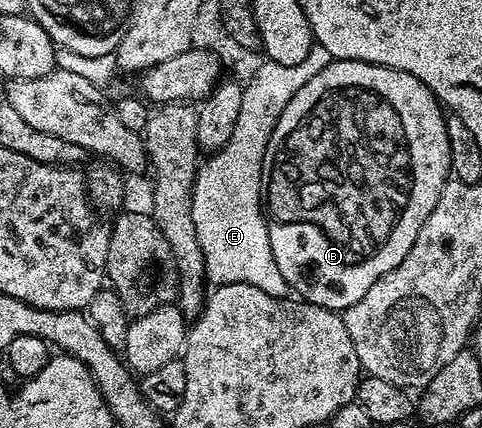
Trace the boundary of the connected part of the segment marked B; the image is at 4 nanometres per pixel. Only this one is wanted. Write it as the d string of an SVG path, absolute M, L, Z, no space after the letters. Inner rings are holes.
M333 59L326 68L318 71L318 75L314 75L314 79L310 79L310 83L306 83L306 87L294 95L294 99L290 99L290 103L286 103L286 111L282 111L262 159L260 188L262 208L268 222L270 251L274 251L274 263L278 263L278 271L282 271L282 279L286 279L289 290L311 305L333 311L343 311L358 303L358 299L362 299L362 295L374 287L378 278L386 275L386 271L394 271L394 267L398 267L398 263L410 255L410 247L414 247L414 239L418 239L422 223L430 219L430 211L434 211L444 184L449 180L450 139L446 135L446 113L427 85L406 71L385 65Z

